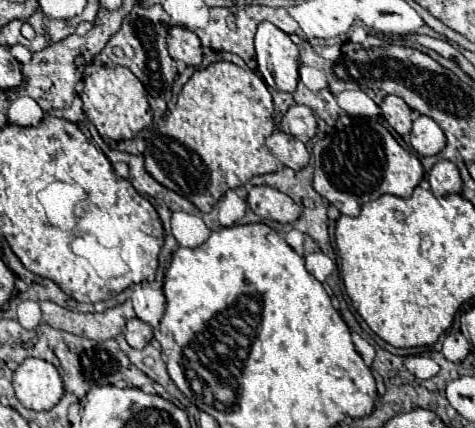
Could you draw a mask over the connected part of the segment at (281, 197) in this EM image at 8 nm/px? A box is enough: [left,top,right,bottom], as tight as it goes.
[246,186,302,224]

